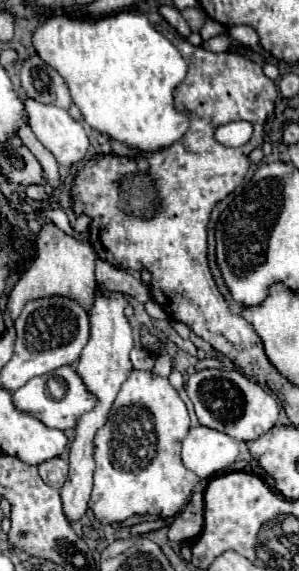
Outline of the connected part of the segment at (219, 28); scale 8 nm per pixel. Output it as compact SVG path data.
M207 18L202 29L200 30L200 35L204 41L224 32L225 27L219 24L211 18Z

